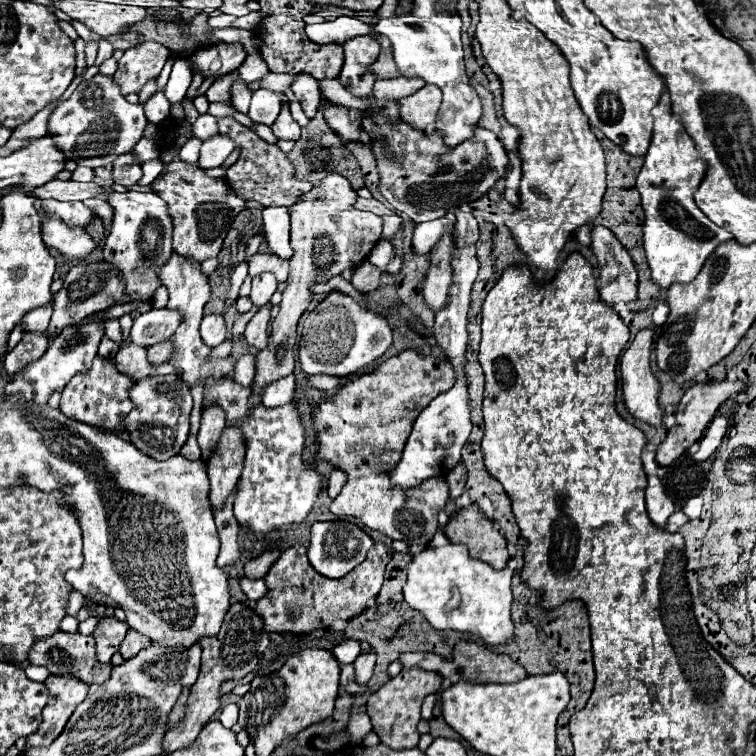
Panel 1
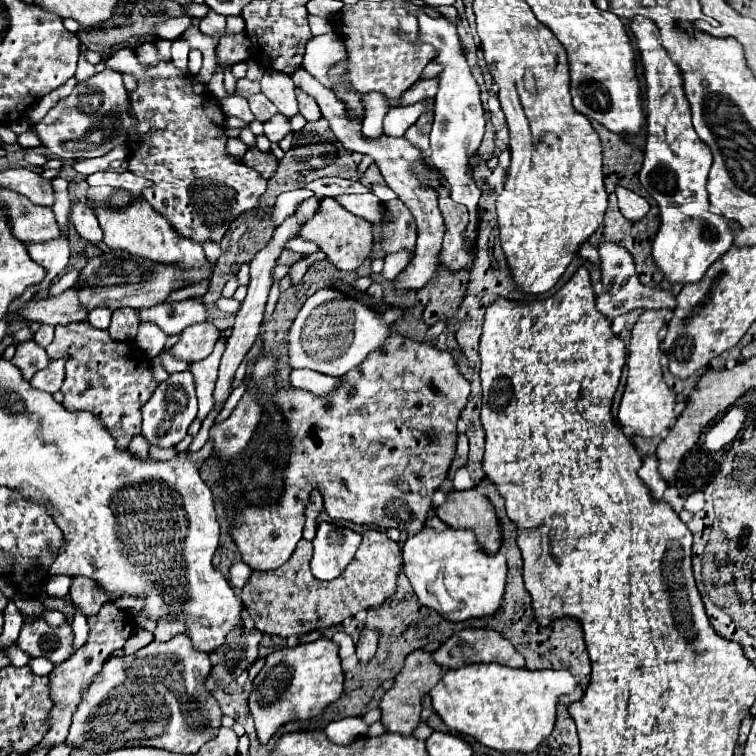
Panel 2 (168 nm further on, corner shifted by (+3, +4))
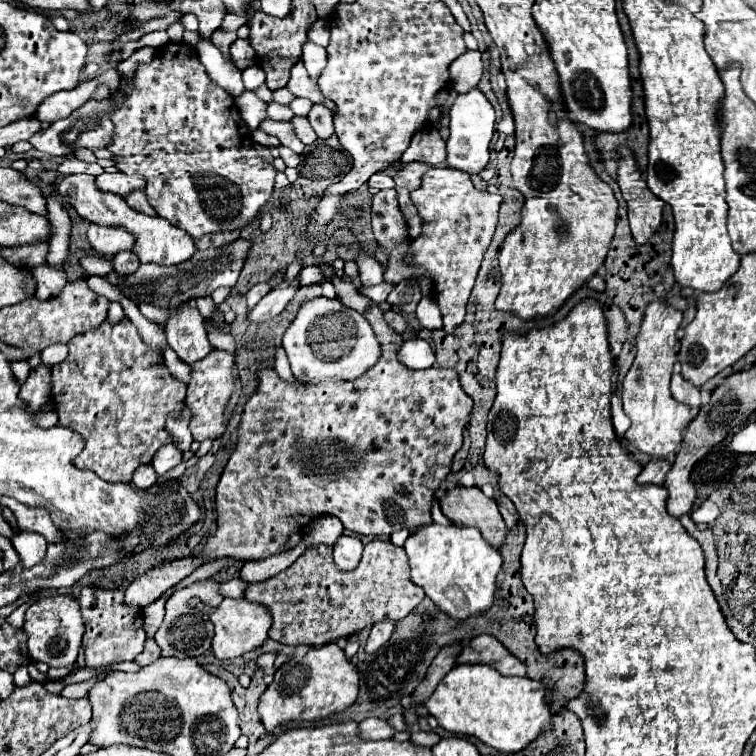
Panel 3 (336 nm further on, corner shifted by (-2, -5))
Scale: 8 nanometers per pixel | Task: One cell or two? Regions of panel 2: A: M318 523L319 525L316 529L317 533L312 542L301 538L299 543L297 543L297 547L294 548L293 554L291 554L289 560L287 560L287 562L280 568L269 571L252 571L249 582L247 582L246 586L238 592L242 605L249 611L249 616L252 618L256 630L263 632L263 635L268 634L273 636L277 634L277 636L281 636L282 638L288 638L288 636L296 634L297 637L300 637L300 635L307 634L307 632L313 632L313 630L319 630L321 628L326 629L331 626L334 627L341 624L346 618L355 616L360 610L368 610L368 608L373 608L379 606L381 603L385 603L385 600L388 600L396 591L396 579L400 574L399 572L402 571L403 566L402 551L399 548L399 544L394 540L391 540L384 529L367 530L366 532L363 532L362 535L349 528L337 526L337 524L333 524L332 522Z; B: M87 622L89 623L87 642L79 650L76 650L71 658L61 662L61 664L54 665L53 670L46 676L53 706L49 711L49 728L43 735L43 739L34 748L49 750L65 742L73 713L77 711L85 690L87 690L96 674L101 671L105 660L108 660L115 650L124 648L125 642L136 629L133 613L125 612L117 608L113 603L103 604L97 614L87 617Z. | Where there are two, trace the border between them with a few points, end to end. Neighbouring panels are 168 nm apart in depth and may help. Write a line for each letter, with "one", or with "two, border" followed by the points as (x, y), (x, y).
A: two, border (362, 535), (352, 561), (340, 574), (329, 580), (319, 579), (310, 571), (312, 542)
B: one

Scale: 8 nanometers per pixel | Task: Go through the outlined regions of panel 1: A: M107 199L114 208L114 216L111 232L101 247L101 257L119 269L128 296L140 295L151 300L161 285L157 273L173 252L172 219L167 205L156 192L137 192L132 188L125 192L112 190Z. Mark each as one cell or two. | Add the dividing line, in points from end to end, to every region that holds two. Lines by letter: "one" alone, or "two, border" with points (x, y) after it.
A: one

